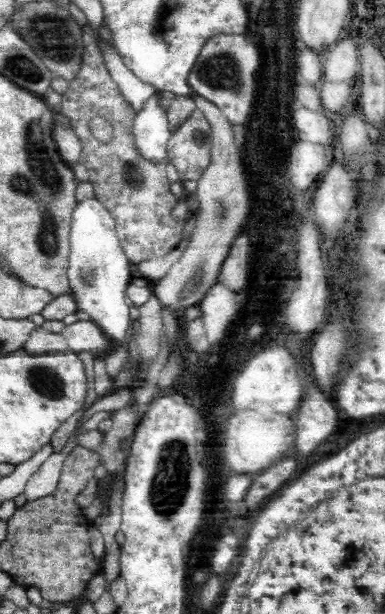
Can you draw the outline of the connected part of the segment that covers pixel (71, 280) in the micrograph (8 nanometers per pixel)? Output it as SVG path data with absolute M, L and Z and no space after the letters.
M95 196L76 203L71 214L69 241L67 277L70 294L77 302L77 310L90 315L91 322L107 334L109 340L120 344L126 338L130 326L133 309L124 298L133 277L128 257L117 239L115 220Z

